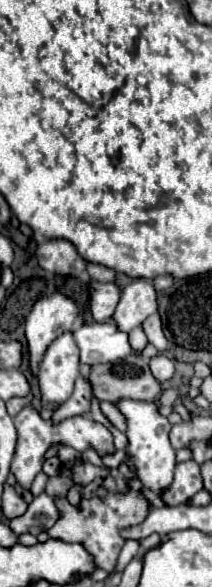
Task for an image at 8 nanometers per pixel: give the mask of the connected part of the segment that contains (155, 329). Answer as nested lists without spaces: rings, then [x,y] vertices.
[[[153,313],[151,317],[147,317],[143,321],[143,329],[145,329],[145,335],[147,335],[149,343],[153,343],[159,351],[167,349],[167,337],[163,333],[163,323],[161,323],[161,315],[159,313]]]

